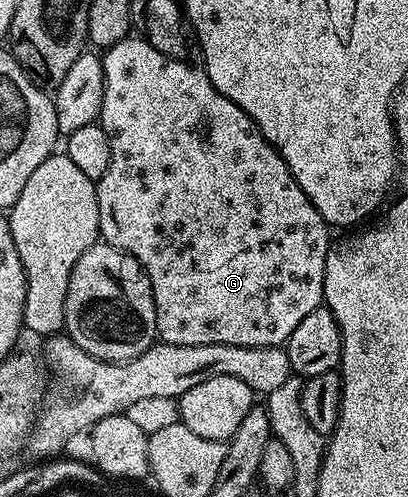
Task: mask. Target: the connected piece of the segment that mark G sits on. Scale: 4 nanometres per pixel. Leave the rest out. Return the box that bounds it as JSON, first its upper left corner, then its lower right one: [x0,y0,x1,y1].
[96,35,331,347]

